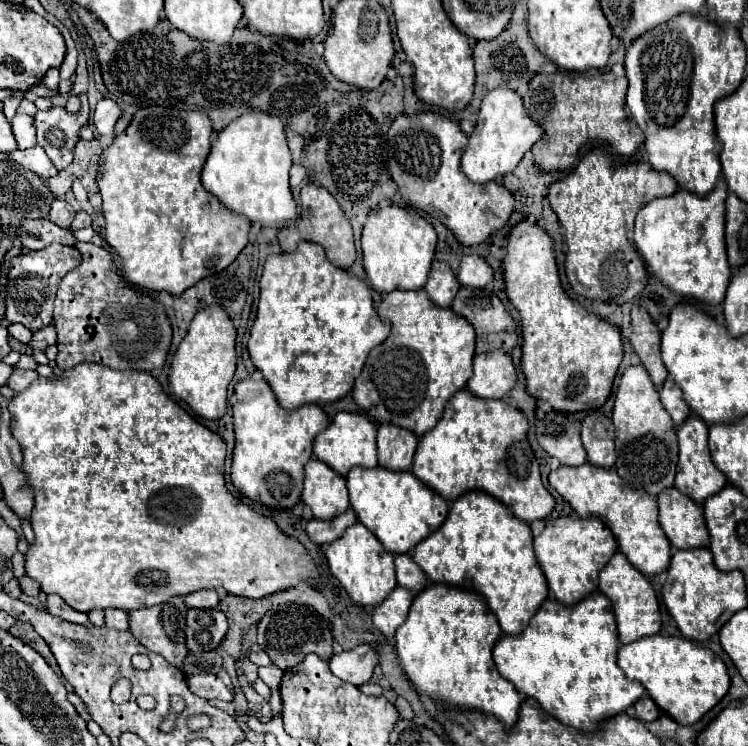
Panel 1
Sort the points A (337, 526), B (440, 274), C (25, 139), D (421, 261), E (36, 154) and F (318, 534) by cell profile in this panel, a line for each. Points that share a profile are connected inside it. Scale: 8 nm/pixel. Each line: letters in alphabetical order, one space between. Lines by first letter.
A F
B
C
D
E

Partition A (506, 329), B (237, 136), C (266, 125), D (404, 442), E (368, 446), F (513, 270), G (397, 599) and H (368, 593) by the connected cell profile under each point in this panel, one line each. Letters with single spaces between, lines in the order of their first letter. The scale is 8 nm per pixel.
A
B C
D
E
F
G
H

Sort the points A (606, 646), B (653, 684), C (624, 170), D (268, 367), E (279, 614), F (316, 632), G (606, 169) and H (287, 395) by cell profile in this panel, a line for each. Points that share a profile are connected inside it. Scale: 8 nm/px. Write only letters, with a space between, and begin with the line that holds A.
A
B
C G
D H
E F

